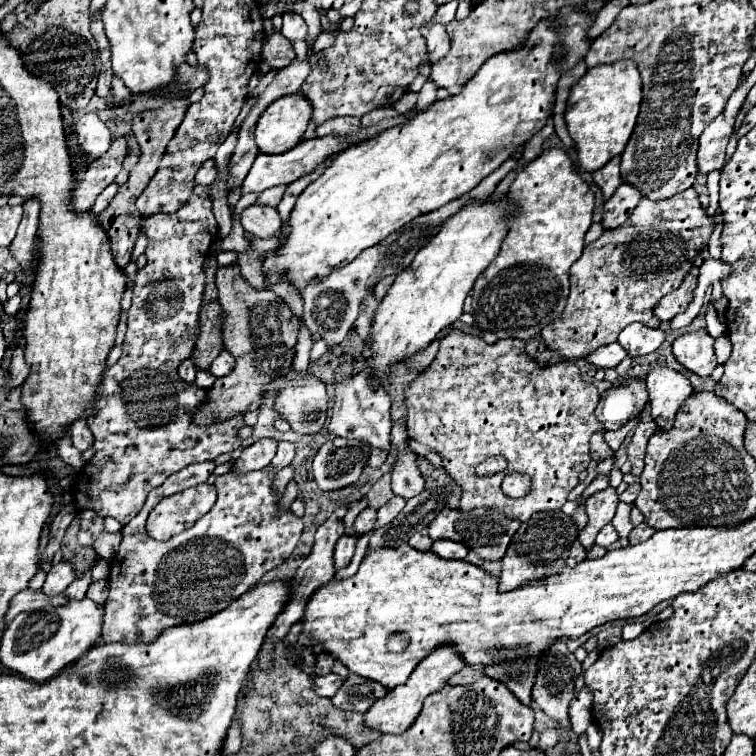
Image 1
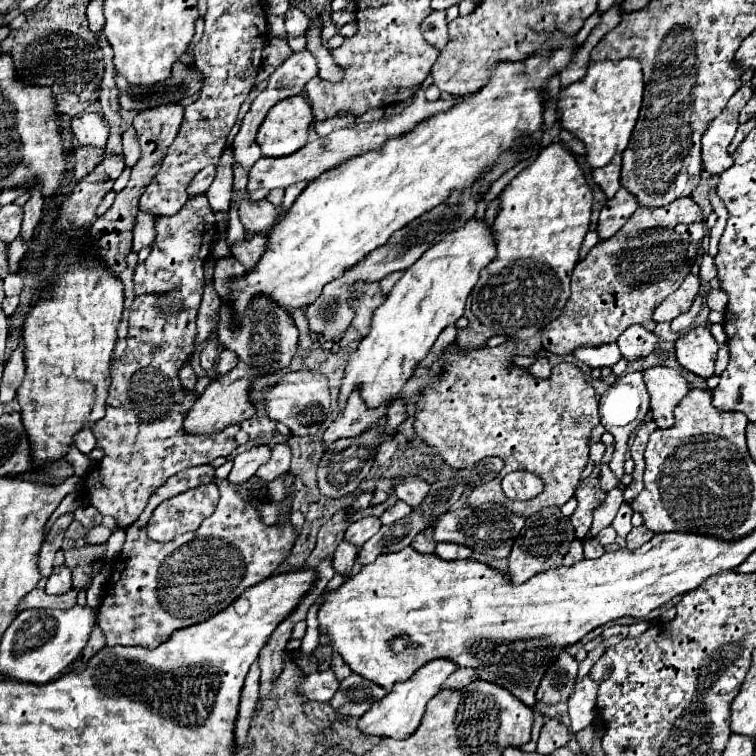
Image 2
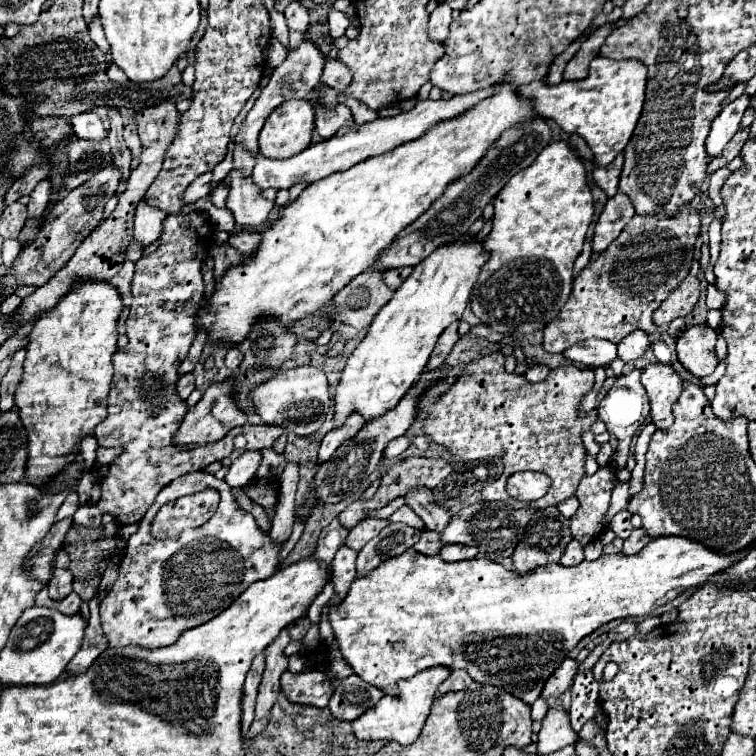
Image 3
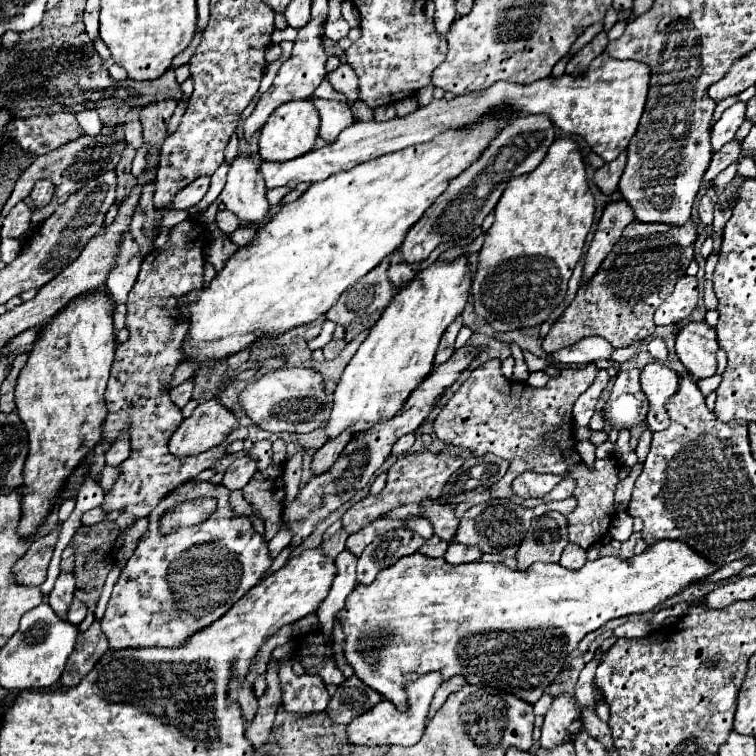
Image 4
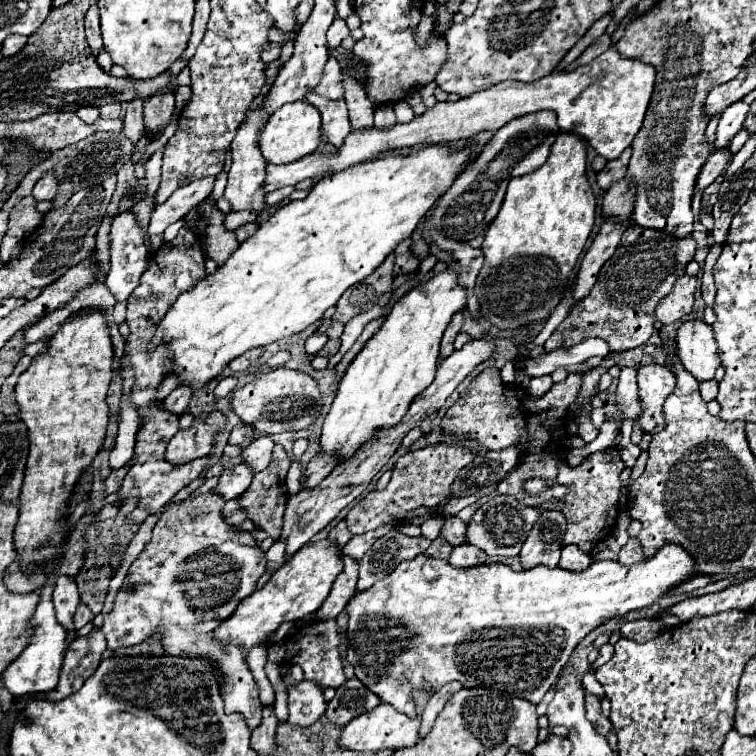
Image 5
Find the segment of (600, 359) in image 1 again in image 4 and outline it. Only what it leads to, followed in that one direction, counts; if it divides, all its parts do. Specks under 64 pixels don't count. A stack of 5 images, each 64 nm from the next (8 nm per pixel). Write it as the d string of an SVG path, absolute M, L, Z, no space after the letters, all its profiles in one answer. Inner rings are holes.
M584 338L574 346L554 352L552 358L562 364L594 364L598 360L610 360L612 352L614 352L614 348L612 348L612 344L608 344L608 340Z

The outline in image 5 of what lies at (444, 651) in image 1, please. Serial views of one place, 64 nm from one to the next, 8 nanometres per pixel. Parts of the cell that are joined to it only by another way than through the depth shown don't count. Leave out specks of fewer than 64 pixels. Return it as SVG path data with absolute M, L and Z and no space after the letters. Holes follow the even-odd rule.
M422 688L422 690L412 690L414 702L416 702L416 718L408 718L406 714L396 712L390 704L378 704L374 710L360 714L356 720L352 720L342 736L340 736L340 746L348 748L348 750L360 750L360 752L378 752L384 748L396 750L396 748L404 748L404 746L414 746L418 742L418 732L420 732L420 718L422 718L422 710L428 704L428 700L432 698L432 690Z

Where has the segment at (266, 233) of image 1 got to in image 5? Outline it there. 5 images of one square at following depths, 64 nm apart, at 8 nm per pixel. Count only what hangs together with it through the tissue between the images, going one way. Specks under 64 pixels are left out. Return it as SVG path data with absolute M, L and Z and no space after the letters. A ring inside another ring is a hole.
M256 108L246 118L246 122L238 128L238 134L232 140L232 168L228 172L228 186L224 190L224 198L230 202L232 210L250 210L250 212L260 214L266 208L264 188L262 188L264 186L264 166L266 166L266 160L260 154L258 136L256 136L256 132L266 124L266 120L268 120L268 116L264 116L260 112L260 108Z

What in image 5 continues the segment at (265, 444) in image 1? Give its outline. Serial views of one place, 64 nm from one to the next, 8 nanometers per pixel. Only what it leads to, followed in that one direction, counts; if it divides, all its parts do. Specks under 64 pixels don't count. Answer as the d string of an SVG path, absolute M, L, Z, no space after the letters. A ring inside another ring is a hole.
M240 462L240 464L236 464L236 466L232 466L232 468L226 468L226 470L222 472L220 482L218 482L218 486L214 488L214 492L222 494L226 500L236 498L236 496L240 496L240 494L250 486L252 476L254 476L252 466L248 466L246 462Z

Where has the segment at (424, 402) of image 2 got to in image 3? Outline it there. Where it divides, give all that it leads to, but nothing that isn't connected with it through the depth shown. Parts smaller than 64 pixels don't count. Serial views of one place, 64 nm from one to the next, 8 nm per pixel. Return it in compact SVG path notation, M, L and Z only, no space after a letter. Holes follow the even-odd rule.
M492 352L468 362L448 392L434 402L422 422L422 430L458 462L474 462L484 456L502 458L504 474L480 492L484 502L502 500L516 510L556 506L574 496L584 476L586 448L582 444L582 434L598 420L598 410L594 408L582 414L580 402L594 388L594 370L580 370L566 364L550 370L544 382L532 384L522 374L508 374L504 362L506 354L502 352ZM522 470L538 470L552 480L550 490L536 502L518 502L506 492L506 478Z

